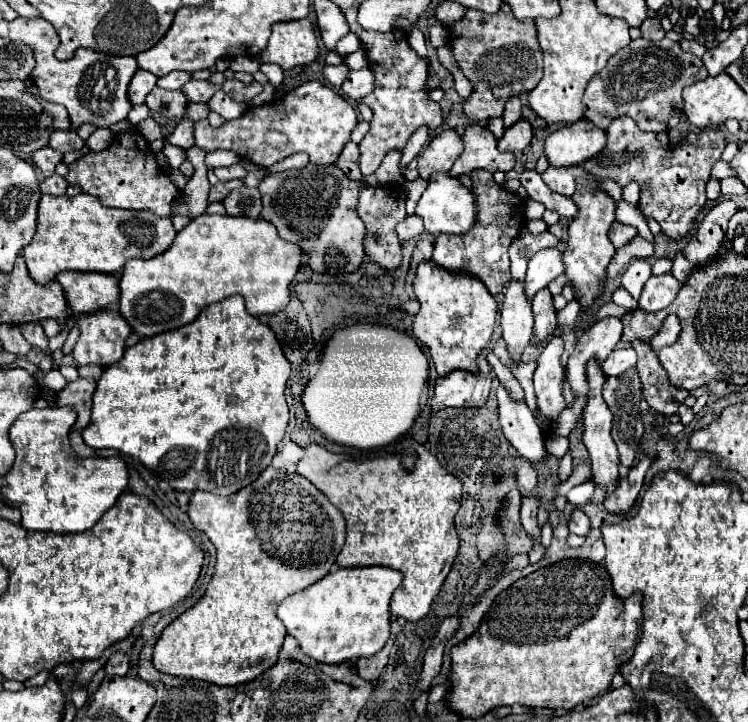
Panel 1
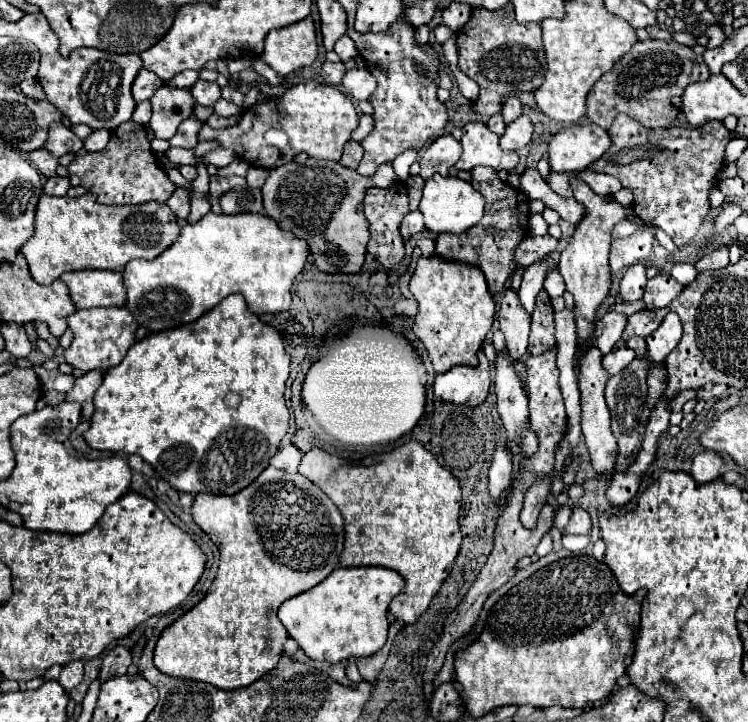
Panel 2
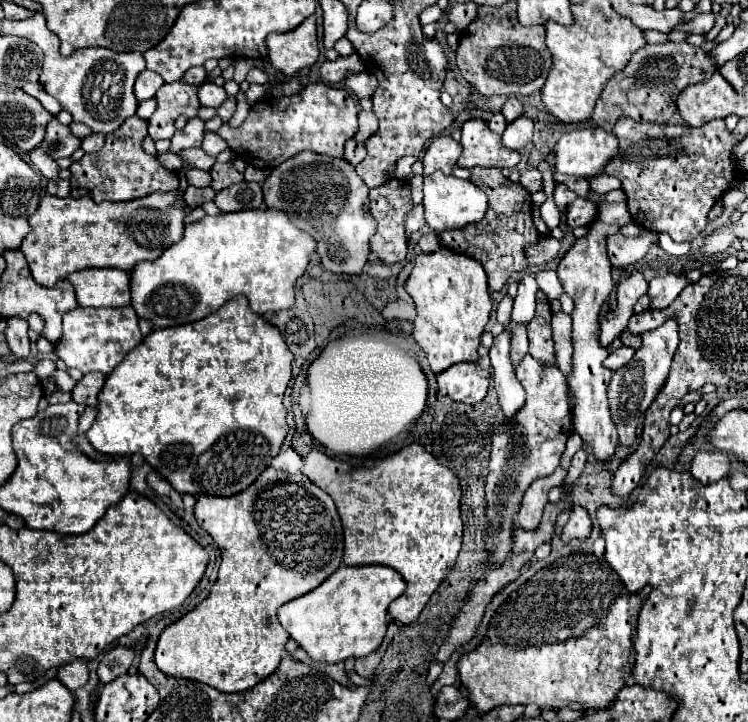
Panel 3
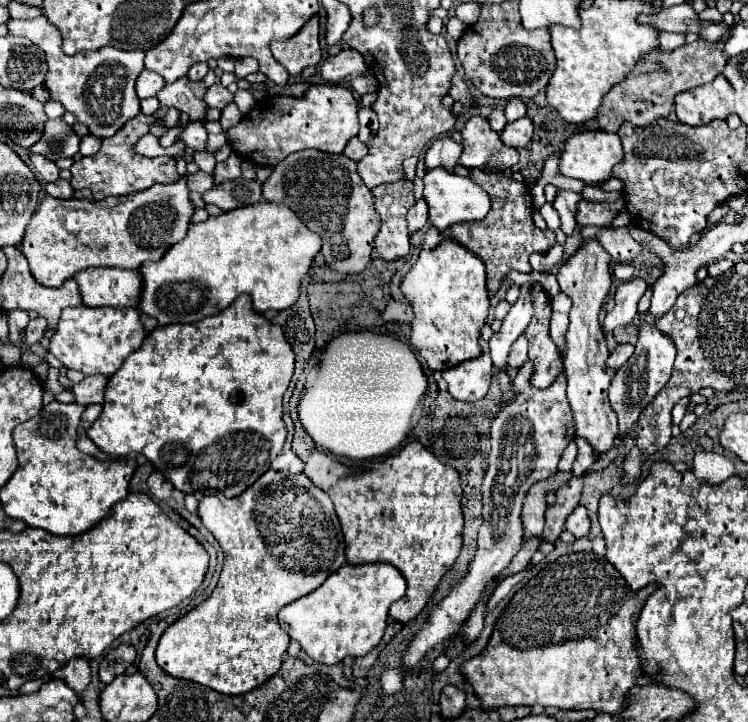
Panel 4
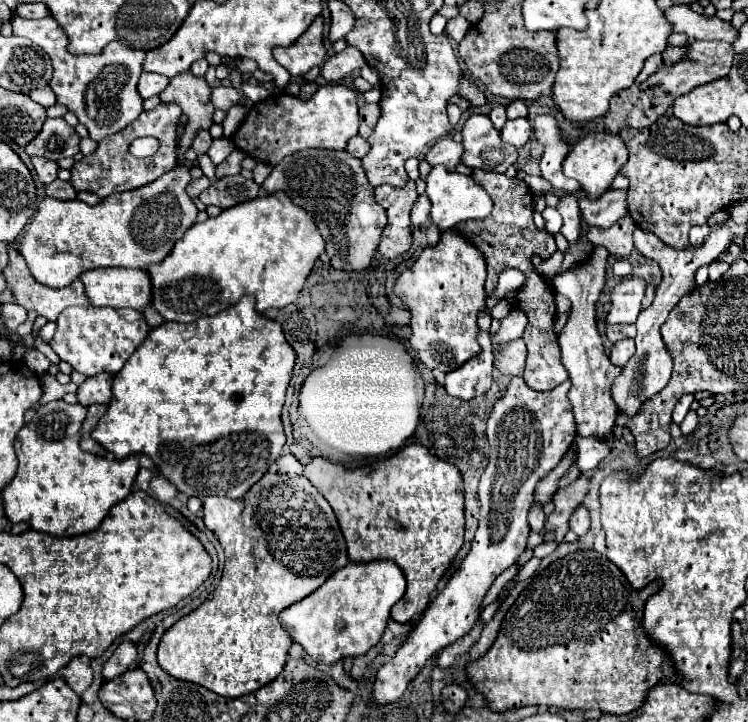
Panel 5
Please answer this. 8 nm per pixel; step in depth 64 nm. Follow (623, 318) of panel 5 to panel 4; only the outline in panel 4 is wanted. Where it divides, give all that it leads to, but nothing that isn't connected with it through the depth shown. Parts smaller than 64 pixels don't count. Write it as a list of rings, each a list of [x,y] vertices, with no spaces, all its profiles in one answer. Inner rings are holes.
[[[632,278],[628,282],[622,282],[616,288],[616,296],[614,296],[616,306],[614,306],[612,312],[606,314],[604,324],[602,324],[602,330],[606,334],[612,334],[618,326],[624,326],[624,324],[632,322],[632,318],[636,316],[638,300],[646,292],[646,288],[648,288],[648,284],[642,278]]]

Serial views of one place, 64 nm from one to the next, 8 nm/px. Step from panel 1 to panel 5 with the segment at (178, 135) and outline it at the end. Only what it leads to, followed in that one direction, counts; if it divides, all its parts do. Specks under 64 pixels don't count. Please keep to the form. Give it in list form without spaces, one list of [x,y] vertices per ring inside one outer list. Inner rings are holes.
[[[202,130],[202,132],[196,132],[194,140],[192,140],[192,148],[196,150],[196,154],[206,154],[208,148],[212,144],[212,136],[208,134],[208,130]]]

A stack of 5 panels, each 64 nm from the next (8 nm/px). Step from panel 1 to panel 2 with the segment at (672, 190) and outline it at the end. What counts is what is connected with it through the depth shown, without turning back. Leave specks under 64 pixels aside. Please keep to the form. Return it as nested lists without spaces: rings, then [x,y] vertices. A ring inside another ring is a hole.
[[[626,114],[616,116],[608,134],[612,136],[612,148],[608,148],[602,160],[596,160],[590,170],[610,174],[618,178],[622,186],[632,188],[632,210],[644,224],[662,228],[678,246],[690,242],[708,214],[708,190],[716,182],[718,168],[724,164],[724,148],[732,134],[716,120],[698,130],[650,130]]]

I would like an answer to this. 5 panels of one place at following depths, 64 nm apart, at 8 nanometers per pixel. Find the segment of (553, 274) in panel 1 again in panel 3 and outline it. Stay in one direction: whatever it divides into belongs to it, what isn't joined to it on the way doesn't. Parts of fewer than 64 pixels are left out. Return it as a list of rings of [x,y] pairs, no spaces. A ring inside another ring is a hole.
[[[526,270],[526,274],[520,280],[518,294],[514,298],[514,310],[512,310],[512,320],[514,322],[524,322],[528,324],[534,318],[534,308],[536,308],[536,292],[538,292],[538,282],[536,274],[532,270]]]

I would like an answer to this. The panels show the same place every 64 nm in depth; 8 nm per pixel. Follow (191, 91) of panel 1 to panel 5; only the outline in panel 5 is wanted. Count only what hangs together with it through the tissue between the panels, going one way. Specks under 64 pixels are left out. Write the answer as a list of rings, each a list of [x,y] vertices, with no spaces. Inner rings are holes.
[[[214,86],[212,88],[212,104],[218,110],[228,110],[230,106],[240,104],[240,94],[232,86],[228,86],[228,88],[226,86]]]

